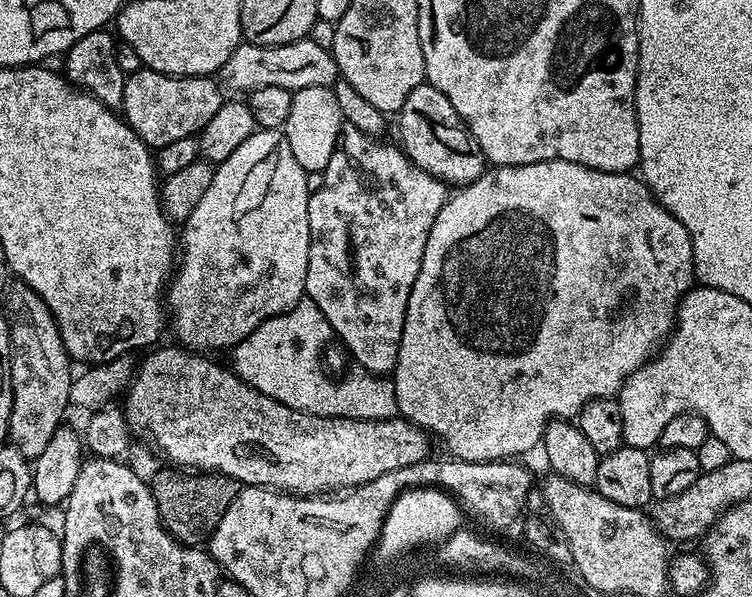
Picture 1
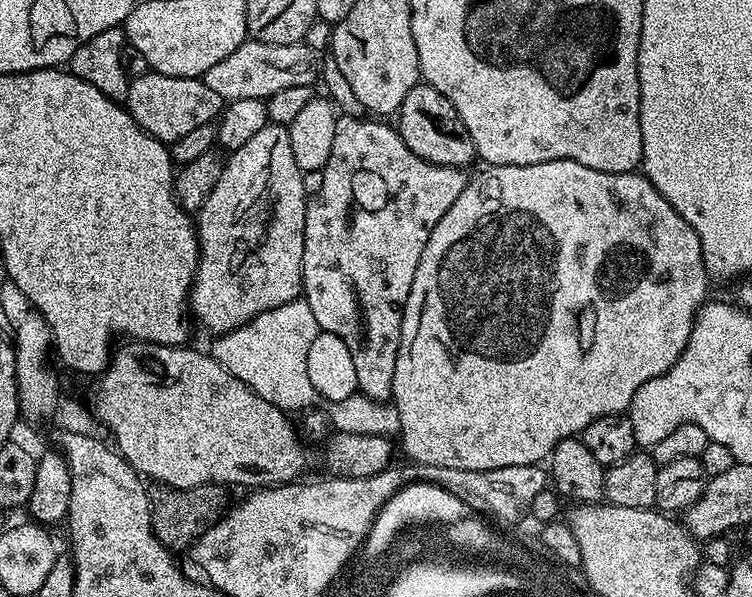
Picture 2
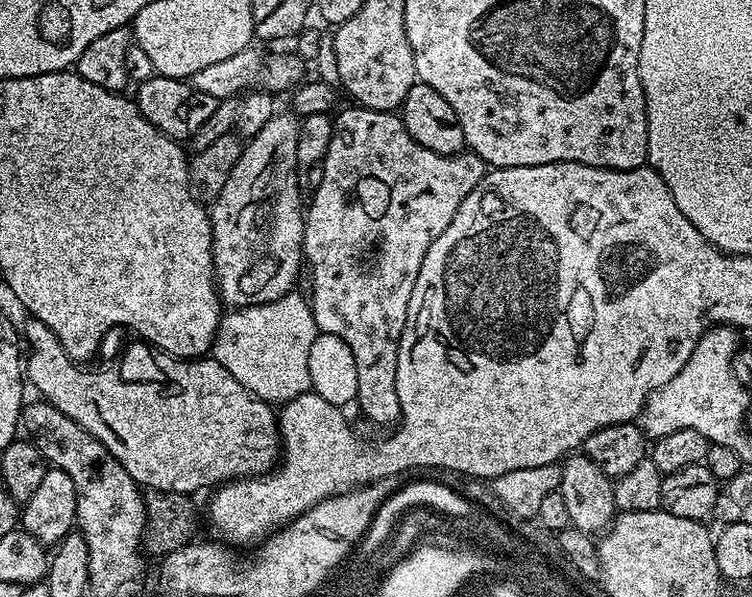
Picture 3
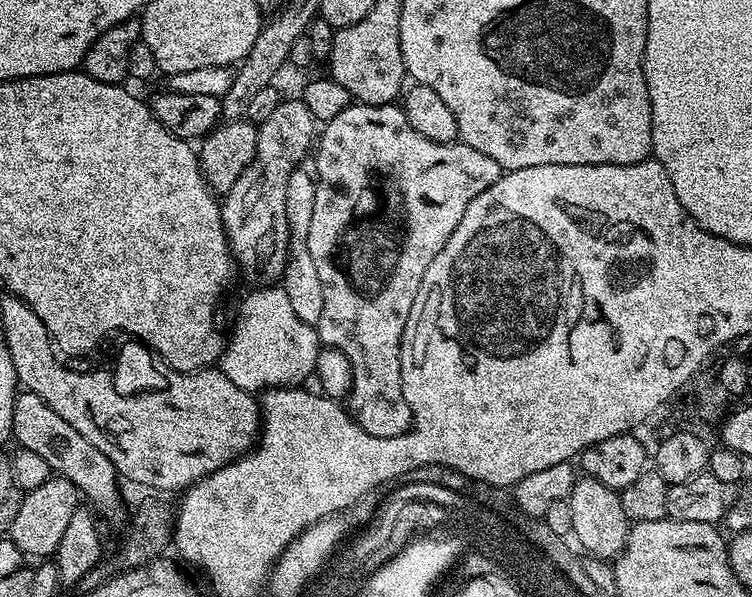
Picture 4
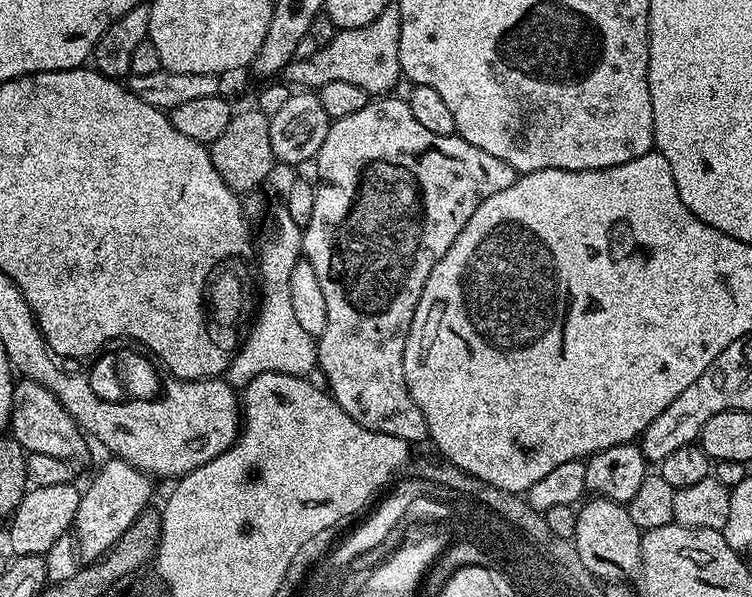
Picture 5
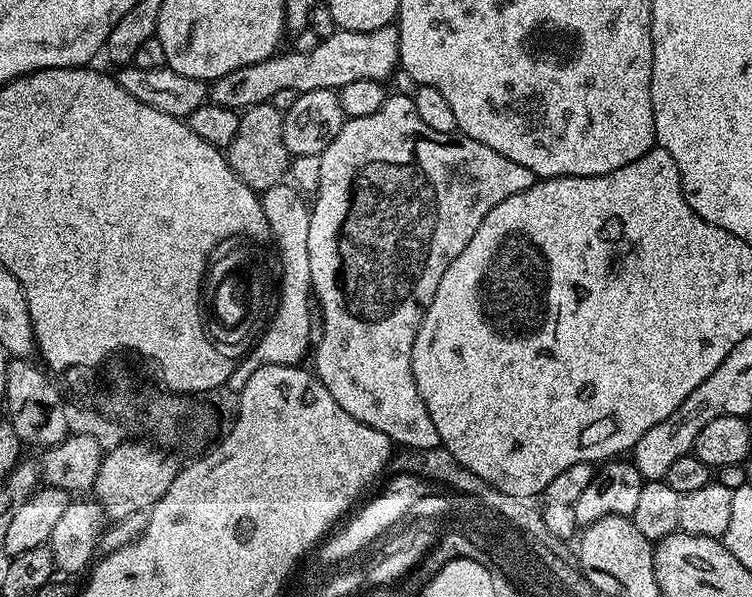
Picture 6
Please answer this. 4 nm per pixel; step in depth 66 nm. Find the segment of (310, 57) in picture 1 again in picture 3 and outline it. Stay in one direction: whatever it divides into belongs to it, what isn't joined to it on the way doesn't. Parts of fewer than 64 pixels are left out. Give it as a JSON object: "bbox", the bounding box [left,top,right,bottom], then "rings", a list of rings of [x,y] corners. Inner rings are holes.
{"bbox":[190,46,306,102],"rings":[[[249,46],[238,50],[238,54],[233,54],[222,62],[213,62],[203,70],[198,70],[198,74],[190,77],[190,83],[194,90],[202,90],[202,94],[210,94],[210,98],[214,98],[217,102],[239,97],[249,90],[281,94],[280,92],[287,93],[295,89],[305,79],[304,68],[306,62],[296,55],[295,51],[268,52],[263,56],[256,46]]]}

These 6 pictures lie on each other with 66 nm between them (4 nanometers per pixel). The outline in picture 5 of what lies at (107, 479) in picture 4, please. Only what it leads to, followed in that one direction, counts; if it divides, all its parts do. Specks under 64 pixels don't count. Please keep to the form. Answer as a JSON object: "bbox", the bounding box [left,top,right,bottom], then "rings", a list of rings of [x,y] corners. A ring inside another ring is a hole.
{"bbox":[10,379,85,462],"rings":[[[17,379],[12,386],[12,409],[10,410],[10,435],[24,451],[34,454],[50,454],[50,458],[77,462],[84,456],[85,433],[74,418],[58,402],[50,390],[33,380]]]}

